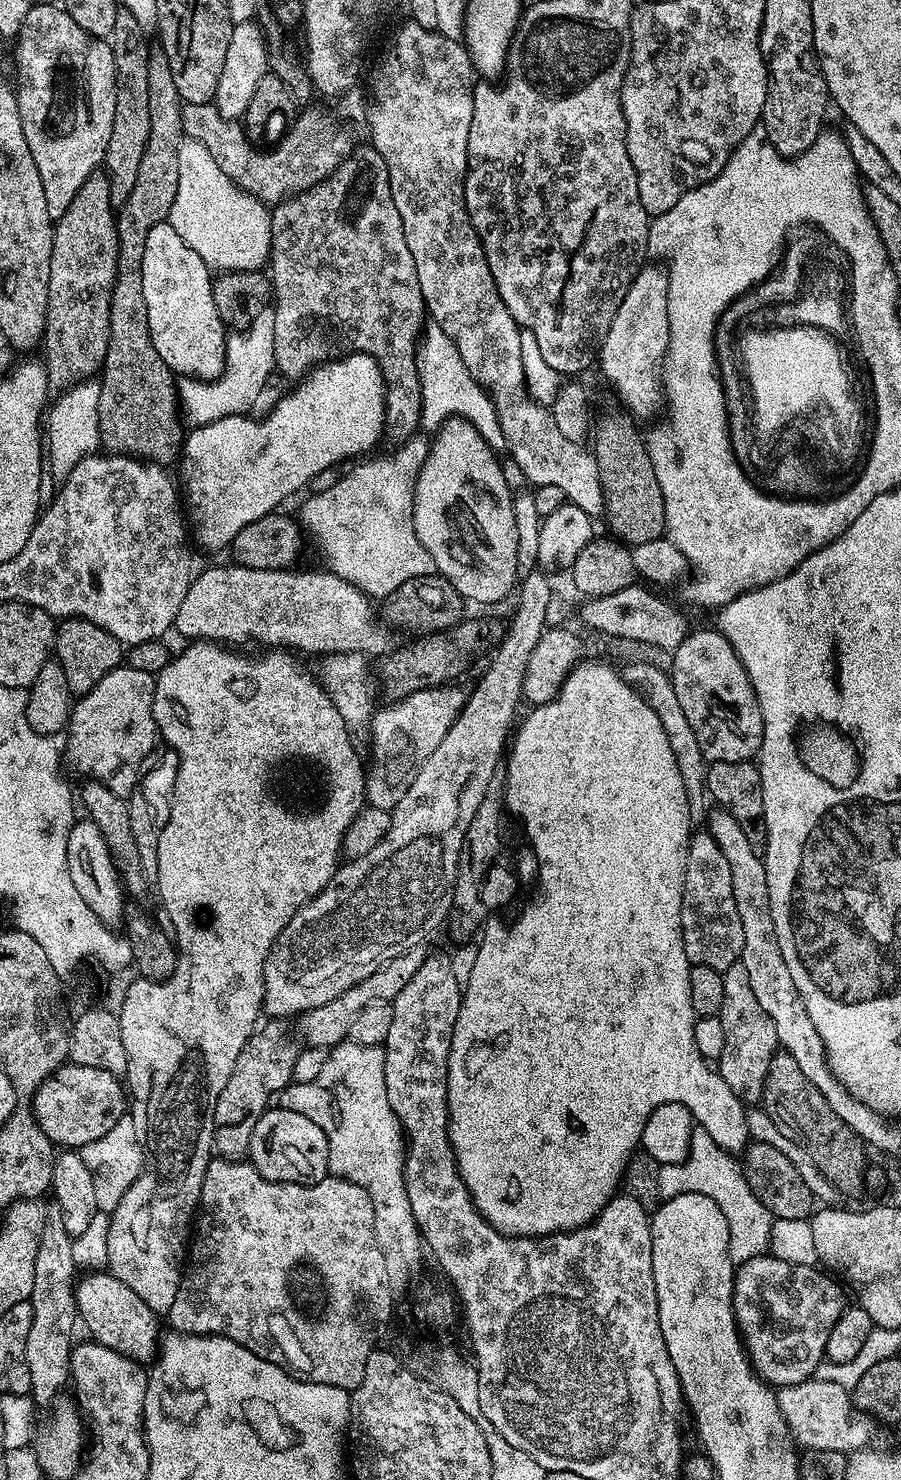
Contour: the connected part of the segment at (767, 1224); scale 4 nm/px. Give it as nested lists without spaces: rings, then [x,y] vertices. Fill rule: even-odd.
[[[699,1126],[692,1129],[692,1141],[686,1159],[677,1164],[663,1165],[660,1170],[660,1195],[664,1200],[687,1192],[706,1194],[706,1198],[714,1198],[722,1214],[726,1214],[726,1222],[730,1226],[730,1258],[733,1265],[739,1266],[750,1258],[765,1255],[769,1251],[773,1215],[751,1192],[737,1157]]]

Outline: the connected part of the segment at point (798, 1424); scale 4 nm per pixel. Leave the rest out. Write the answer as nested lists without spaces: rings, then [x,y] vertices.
[[[811,1379],[806,1382],[798,1382],[794,1386],[786,1386],[776,1392],[776,1401],[786,1418],[788,1428],[792,1431],[792,1438],[797,1445],[804,1450],[834,1450],[851,1454],[869,1447],[873,1442],[872,1435],[878,1429],[877,1421],[873,1420],[862,1410],[858,1410],[852,1402],[852,1393],[843,1388],[838,1382],[826,1382],[825,1380]]]

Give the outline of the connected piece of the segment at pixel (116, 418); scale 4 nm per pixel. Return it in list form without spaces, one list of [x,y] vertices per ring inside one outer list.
[[[160,50],[149,51],[148,61],[150,62],[150,138],[146,138],[146,154],[142,154],[142,162],[138,165],[138,178],[134,181],[134,190],[130,190],[130,198],[126,198],[126,202],[119,205],[116,218],[118,262],[110,294],[110,342],[106,350],[102,375],[98,380],[100,385],[98,418],[100,442],[109,453],[164,462],[167,461],[167,456],[175,448],[177,451],[182,444],[181,421],[178,419],[178,384],[166,362],[158,358],[154,342],[150,342],[146,298],[142,298],[142,254],[146,254],[146,234],[150,234],[154,226],[165,223],[174,206],[174,194],[178,194],[178,146],[181,140],[185,139],[185,135],[184,123],[180,117],[182,101],[174,86],[174,74],[170,74],[170,62]]]

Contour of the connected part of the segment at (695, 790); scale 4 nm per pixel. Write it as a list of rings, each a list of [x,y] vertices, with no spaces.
[[[636,664],[633,668],[623,669],[622,675],[651,704],[654,714],[658,714],[658,719],[662,722],[662,730],[666,730],[666,738],[670,738],[670,750],[674,750],[678,770],[682,770],[682,782],[686,786],[689,801],[705,799],[709,765],[702,754],[698,734],[694,726],[690,726],[682,706],[678,703],[678,694],[674,694],[671,675],[665,669],[663,672],[652,664]]]

